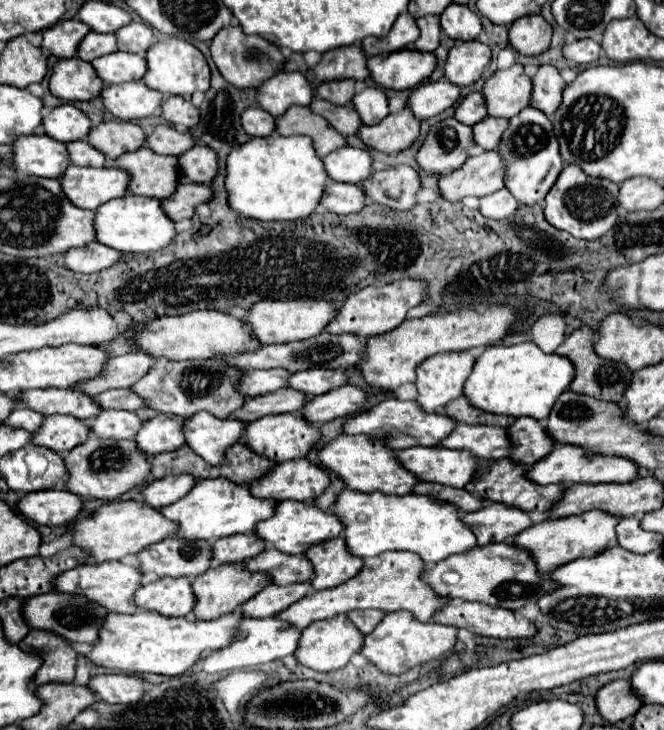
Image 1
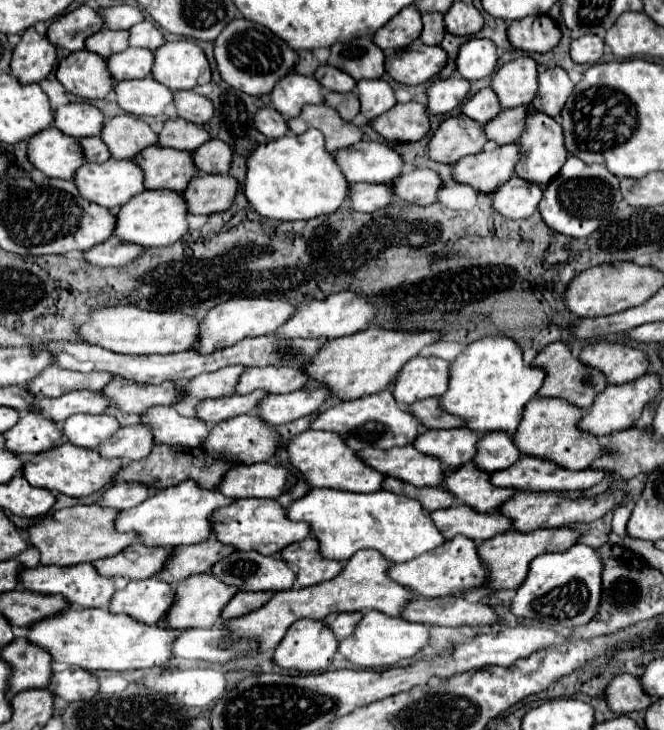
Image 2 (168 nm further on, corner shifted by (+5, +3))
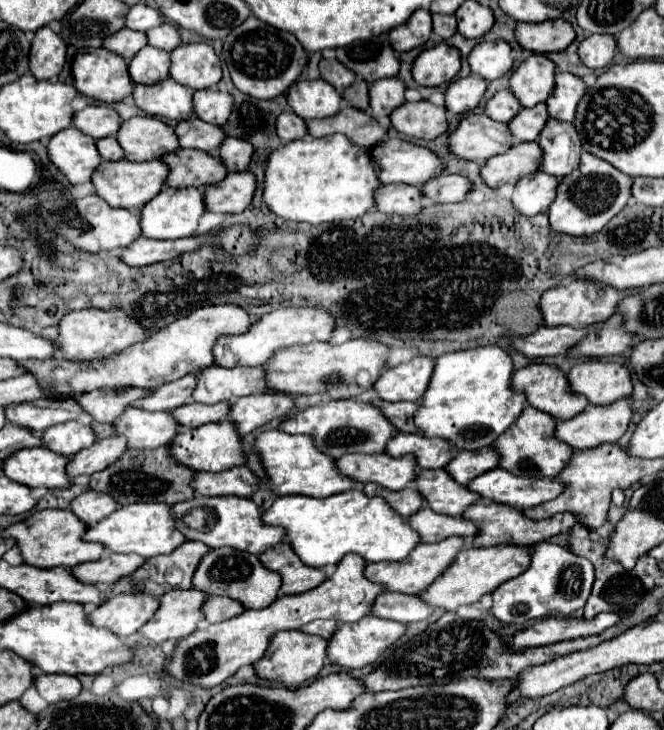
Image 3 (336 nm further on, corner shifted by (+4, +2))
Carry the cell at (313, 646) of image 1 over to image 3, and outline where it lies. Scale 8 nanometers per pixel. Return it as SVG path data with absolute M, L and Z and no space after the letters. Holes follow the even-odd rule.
M286 630L270 638L270 646L264 658L260 658L254 664L254 672L262 680L280 682L286 688L298 688L304 682L318 676L318 672L324 666L324 660L326 660L326 640L324 638L314 638L312 634L300 634L300 630L292 630L292 632Z

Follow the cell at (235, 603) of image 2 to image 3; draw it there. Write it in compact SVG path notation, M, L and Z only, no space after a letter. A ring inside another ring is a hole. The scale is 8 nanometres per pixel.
M210 596L206 598L204 606L202 606L204 618L208 624L216 624L216 622L224 622L228 618L234 618L238 614L244 612L242 606L238 606L232 598L218 598L218 596Z

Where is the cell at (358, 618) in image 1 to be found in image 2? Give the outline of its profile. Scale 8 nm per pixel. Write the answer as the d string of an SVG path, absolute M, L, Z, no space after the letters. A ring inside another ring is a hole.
M355 611L355 613L331 613L329 617L325 617L325 623L335 631L337 639L343 641L345 637L351 637L353 631L357 629L357 623L361 621L363 613Z

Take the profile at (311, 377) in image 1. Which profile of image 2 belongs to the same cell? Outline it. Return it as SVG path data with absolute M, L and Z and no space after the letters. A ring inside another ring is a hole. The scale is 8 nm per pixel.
M249 367L237 383L237 393L245 395L255 389L265 389L267 393L293 393L307 385L307 373L285 367Z

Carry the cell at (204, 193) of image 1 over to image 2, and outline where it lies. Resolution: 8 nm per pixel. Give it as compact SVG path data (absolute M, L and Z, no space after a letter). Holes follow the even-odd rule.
M197 175L181 193L187 211L193 215L211 215L227 211L237 193L237 181L229 175Z

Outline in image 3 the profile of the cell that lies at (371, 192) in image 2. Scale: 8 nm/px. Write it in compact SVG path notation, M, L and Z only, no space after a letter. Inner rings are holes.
M384 184L378 190L376 208L384 214L416 216L422 210L422 190L410 184Z

